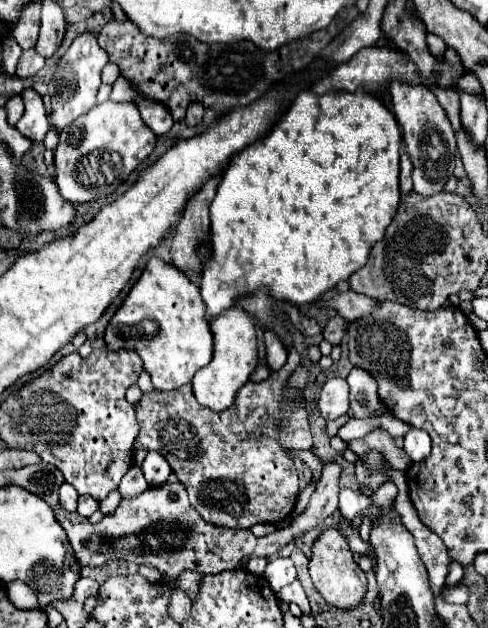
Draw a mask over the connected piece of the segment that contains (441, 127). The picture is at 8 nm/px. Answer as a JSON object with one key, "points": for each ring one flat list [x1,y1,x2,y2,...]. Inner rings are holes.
{"points":[[391,83,391,103,395,117,403,129,403,143,413,163,413,191,421,197,431,197,443,191,455,169,455,131,439,105,437,97,427,87,411,87,409,83]]}

